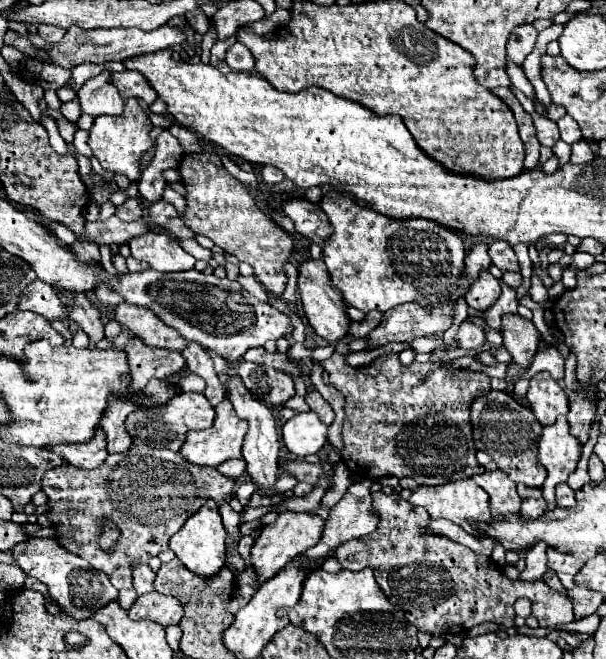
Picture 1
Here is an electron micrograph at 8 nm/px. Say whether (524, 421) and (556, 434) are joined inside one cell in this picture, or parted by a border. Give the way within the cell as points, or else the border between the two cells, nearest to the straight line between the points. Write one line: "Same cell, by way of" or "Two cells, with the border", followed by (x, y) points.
Two cells, with the border (541, 488), (546, 479), (546, 470), (544, 470), (543, 466), (540, 466), (537, 452), (540, 436), (542, 435), (542, 430), (544, 426)

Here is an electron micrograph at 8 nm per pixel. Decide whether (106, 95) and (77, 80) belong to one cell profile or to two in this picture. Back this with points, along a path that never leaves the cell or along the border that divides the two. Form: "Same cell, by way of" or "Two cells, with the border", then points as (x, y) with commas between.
Two cells, with the border (77, 90), (79, 90), (89, 79), (92, 79), (93, 77), (100, 75), (104, 70), (113, 71)

